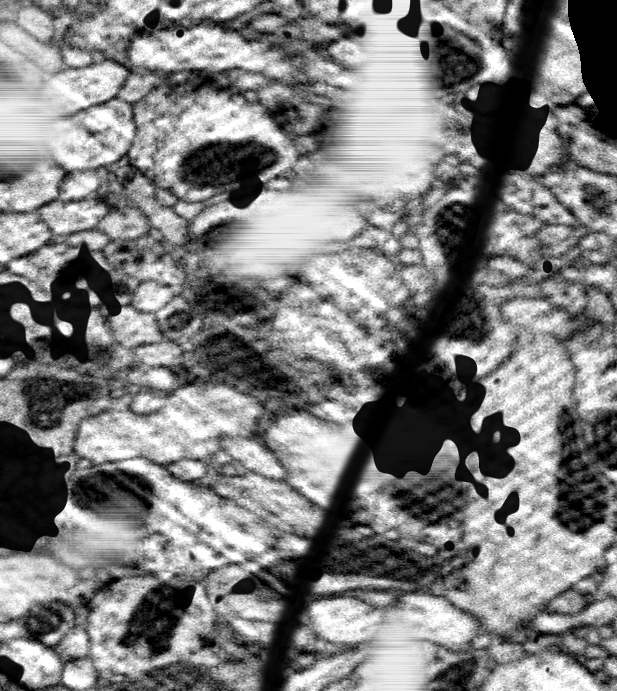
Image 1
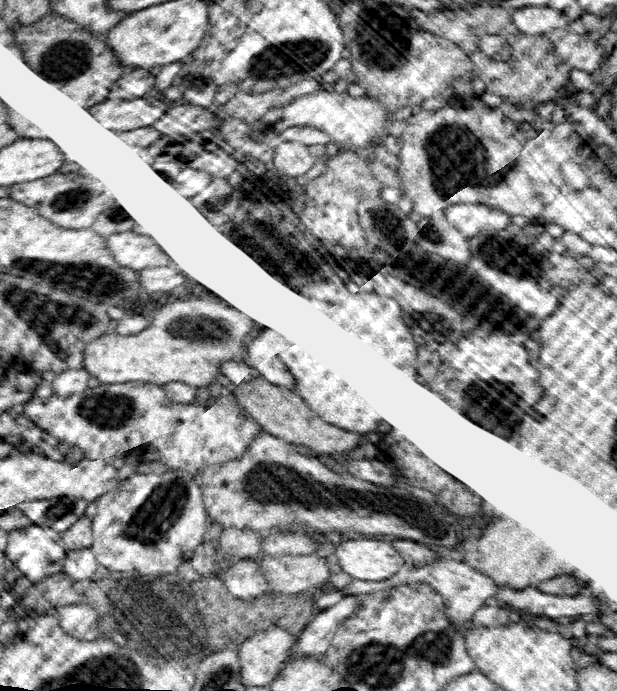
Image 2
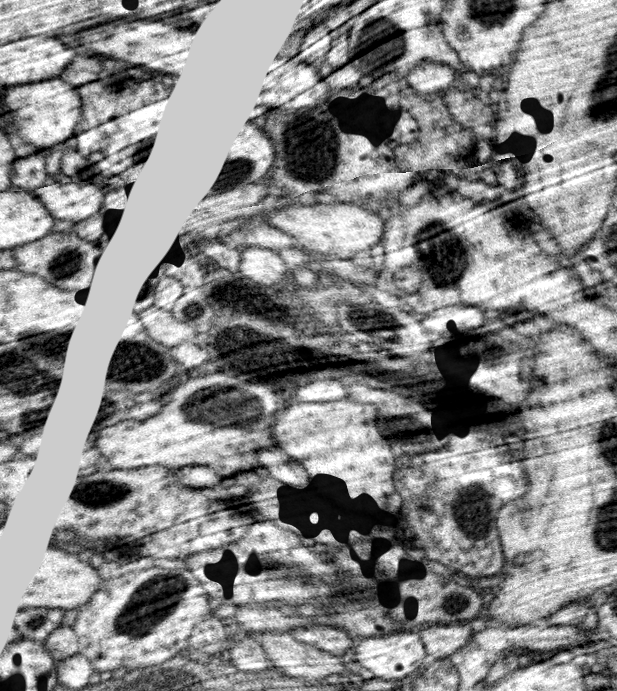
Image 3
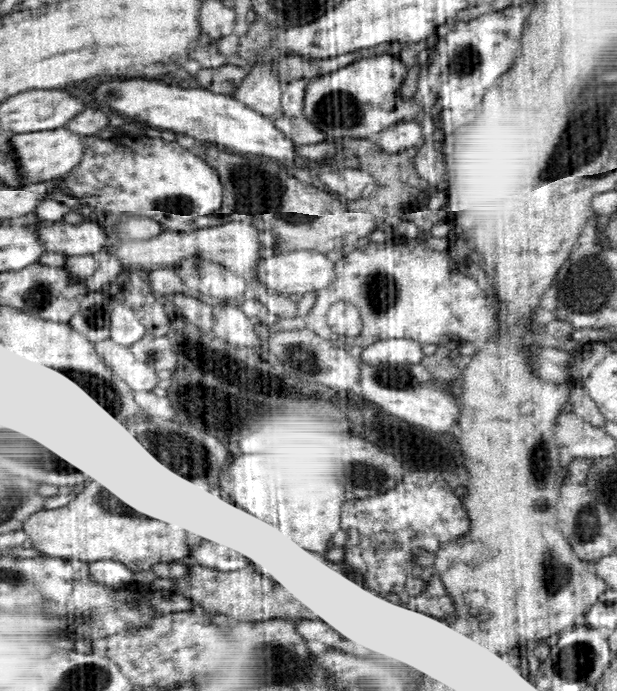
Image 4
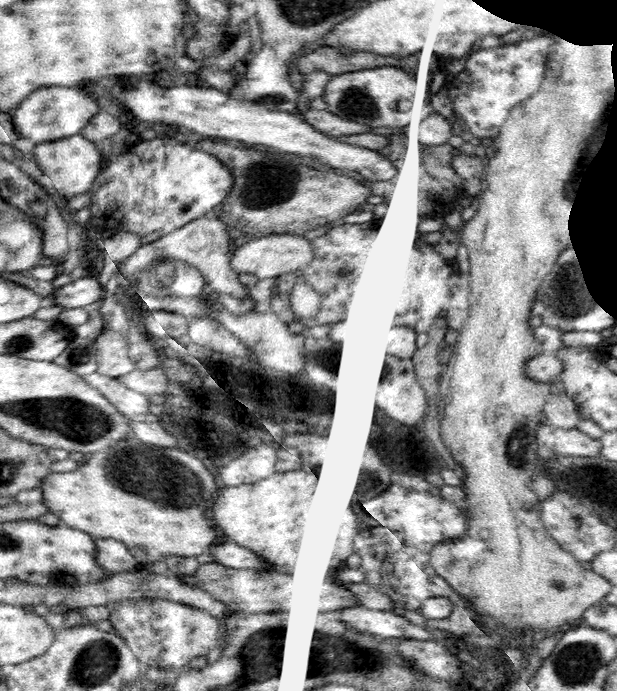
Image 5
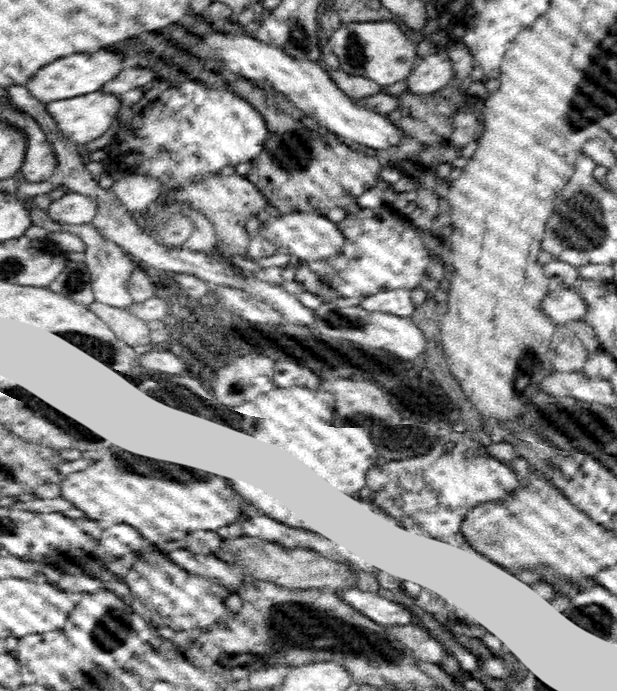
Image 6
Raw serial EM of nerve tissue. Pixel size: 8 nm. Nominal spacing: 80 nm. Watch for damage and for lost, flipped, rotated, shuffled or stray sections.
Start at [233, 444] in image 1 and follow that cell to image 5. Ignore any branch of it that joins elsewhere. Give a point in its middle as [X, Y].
[230, 554]

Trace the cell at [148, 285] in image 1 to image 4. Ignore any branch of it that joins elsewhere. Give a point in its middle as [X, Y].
[125, 327]

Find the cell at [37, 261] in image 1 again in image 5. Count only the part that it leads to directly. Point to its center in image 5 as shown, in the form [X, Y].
[29, 339]

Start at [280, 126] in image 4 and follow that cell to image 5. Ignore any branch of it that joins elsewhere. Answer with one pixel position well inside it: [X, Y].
[336, 126]

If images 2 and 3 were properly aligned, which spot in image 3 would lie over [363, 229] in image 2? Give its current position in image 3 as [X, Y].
[355, 334]

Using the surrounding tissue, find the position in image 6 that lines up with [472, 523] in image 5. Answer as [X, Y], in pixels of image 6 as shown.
[503, 482]

